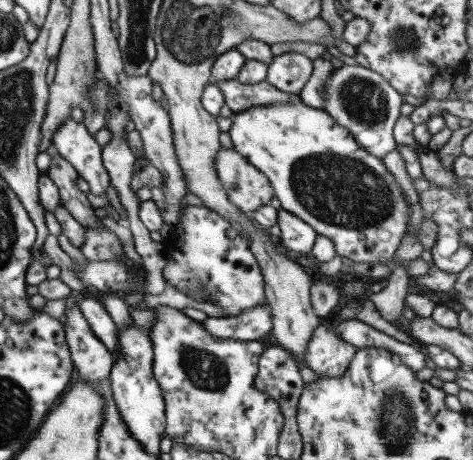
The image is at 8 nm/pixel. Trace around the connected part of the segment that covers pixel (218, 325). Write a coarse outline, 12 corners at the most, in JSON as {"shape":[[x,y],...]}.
{"shape":[[269,303],[201,323],[217,337],[257,341],[272,330]]}

